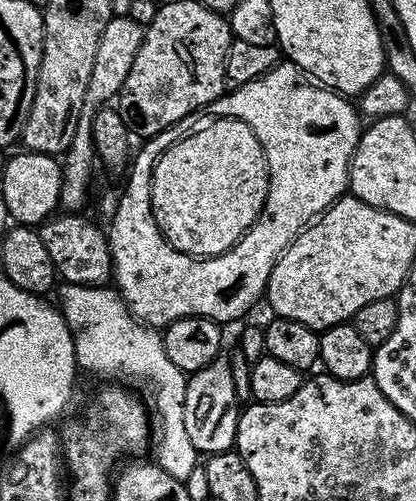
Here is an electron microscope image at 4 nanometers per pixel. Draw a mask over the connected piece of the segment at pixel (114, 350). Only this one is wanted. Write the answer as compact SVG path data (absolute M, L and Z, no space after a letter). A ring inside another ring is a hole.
M64 283L59 286L57 295L62 316L73 337L77 366L96 375L116 375L124 379L145 381L147 389L152 393L150 409L155 421L152 437L155 446L158 445L157 465L172 477L186 479L200 463L200 452L185 432L184 396L188 377L167 357L161 332L135 318L122 295L111 286Z

